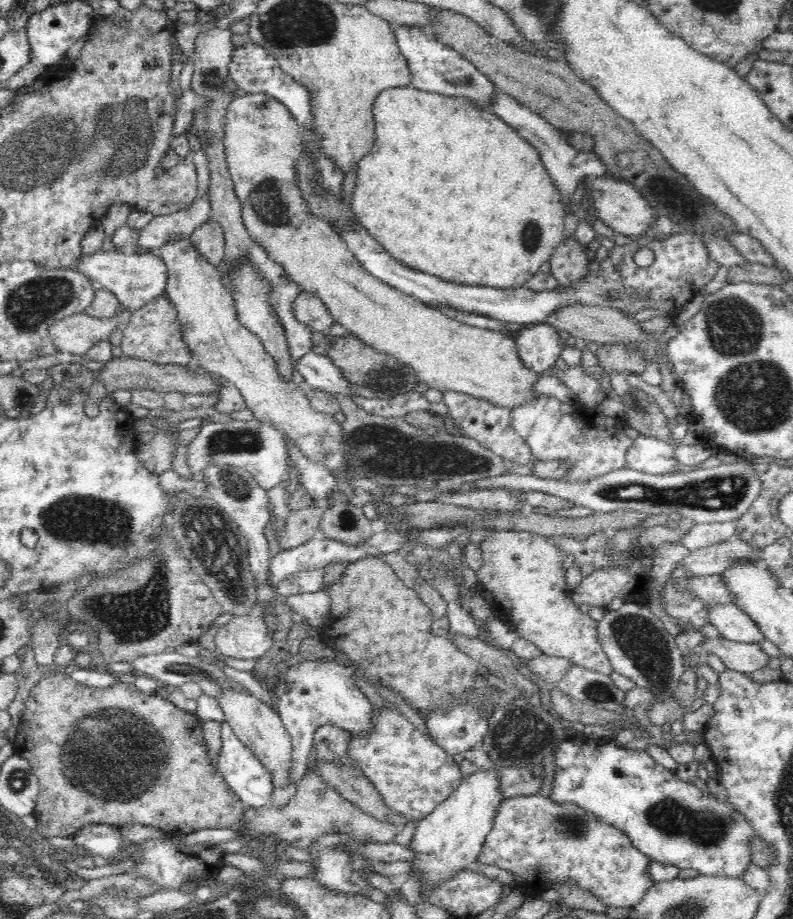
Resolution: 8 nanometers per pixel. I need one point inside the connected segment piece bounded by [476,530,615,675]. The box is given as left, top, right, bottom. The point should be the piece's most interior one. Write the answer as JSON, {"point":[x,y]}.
{"point":[522,573]}

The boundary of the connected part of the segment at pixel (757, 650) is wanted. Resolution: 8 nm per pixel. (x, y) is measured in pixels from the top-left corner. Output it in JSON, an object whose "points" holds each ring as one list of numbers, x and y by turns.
{"points":[[724,637,706,638,697,648,697,654,702,659,706,660,709,652,718,655,731,670,748,675,770,664,770,654,761,645,729,641]]}

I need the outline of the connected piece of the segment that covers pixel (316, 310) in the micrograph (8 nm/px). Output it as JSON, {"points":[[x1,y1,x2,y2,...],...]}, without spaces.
{"points":[[305,292,299,296,293,306,296,318,307,324,314,332,327,333,334,324,332,316,326,303,315,292]]}

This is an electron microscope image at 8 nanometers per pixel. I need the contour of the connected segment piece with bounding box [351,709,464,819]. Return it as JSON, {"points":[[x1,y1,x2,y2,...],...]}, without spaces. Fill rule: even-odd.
{"points":[[379,710,377,731,371,737,354,737,351,755,394,810,404,816,424,818,460,786,462,770,452,754,418,731,398,710]]}

